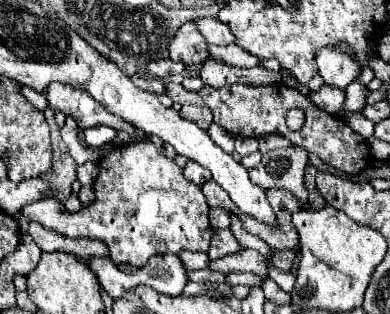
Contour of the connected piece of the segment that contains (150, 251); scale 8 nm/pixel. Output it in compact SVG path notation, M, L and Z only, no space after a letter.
M127 143L113 149L107 157L99 161L99 175L93 183L95 201L87 207L81 207L77 213L69 213L65 205L57 199L41 199L21 209L21 215L29 221L41 223L43 227L55 229L67 237L93 237L107 243L111 261L115 265L129 263L133 267L145 267L145 263L157 253L179 253L179 251L209 251L211 243L211 225L209 225L209 205L199 185L183 177L183 169L157 151L153 143Z

